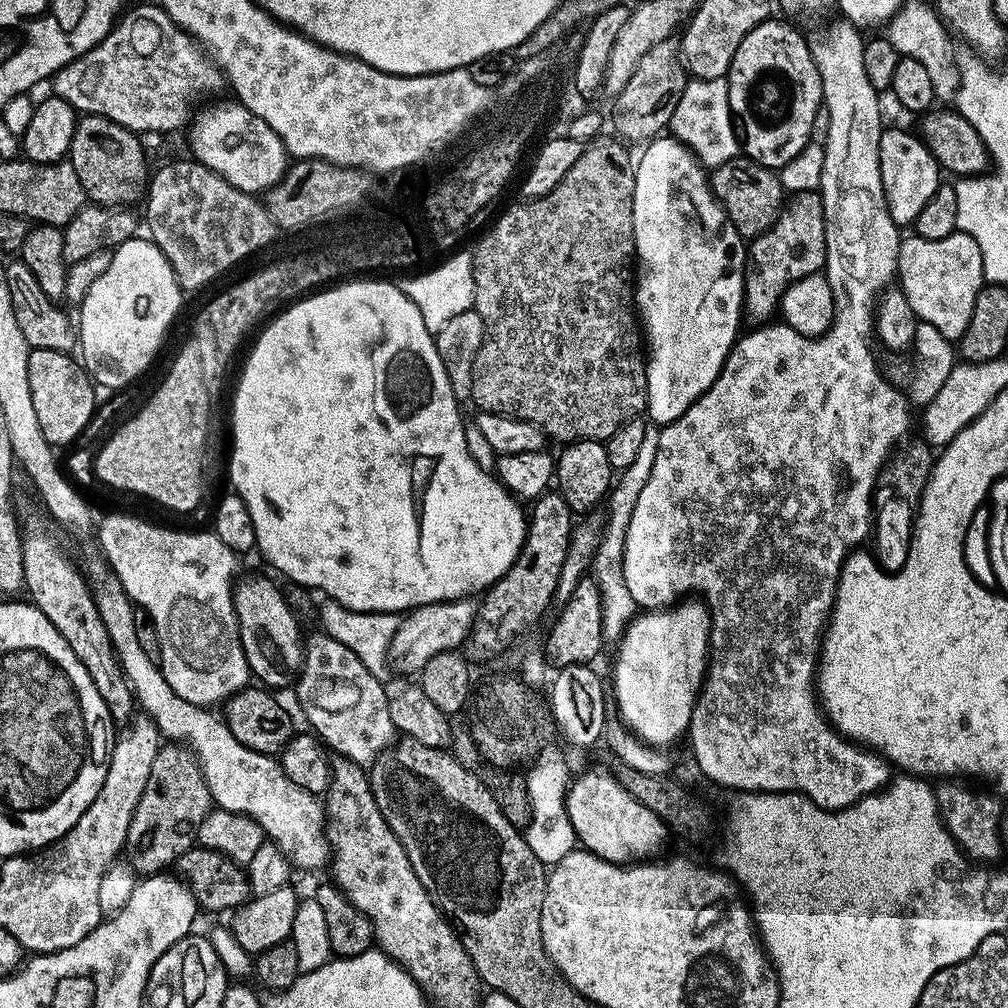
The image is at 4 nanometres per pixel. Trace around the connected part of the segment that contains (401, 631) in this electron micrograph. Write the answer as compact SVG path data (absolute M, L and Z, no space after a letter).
M468 598L443 600L421 608L413 608L401 619L398 630L390 642L389 665L395 671L397 668L400 672L419 674L426 666L426 662L434 658L434 654L459 649L471 637L472 626L478 620L478 608L475 603L471 604L472 602Z

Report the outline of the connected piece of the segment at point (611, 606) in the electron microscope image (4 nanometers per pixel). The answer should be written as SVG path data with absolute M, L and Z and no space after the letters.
M656 426L645 427L642 434L642 446L638 449L638 455L634 462L630 462L628 468L619 473L614 487L611 489L608 502L608 524L603 525L600 545L596 547L594 561L594 579L600 586L600 596L604 599L604 634L609 641L619 641L628 626L628 621L637 615L638 605L630 596L630 590L626 588L622 562L624 561L624 539L626 538L626 526L634 514L634 504L638 502L638 494L642 494L642 486L646 486L646 478L650 478L650 466L654 466L654 454L658 454L658 438L660 428Z

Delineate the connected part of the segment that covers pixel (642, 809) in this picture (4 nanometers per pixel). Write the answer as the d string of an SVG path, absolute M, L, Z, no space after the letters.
M592 768L571 781L566 807L577 841L587 851L612 863L627 865L655 857L655 852L670 835L668 825L658 818L658 814L646 810L646 806L632 797L621 786L619 779L604 768Z

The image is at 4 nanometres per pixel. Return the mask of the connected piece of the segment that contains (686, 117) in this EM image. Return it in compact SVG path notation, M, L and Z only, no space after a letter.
M689 79L671 116L669 129L680 143L692 149L703 167L713 168L735 159L740 152L740 143L734 117L729 110L727 79Z

